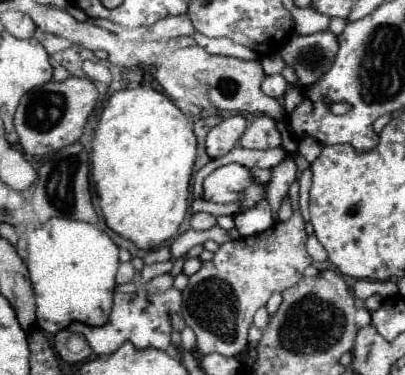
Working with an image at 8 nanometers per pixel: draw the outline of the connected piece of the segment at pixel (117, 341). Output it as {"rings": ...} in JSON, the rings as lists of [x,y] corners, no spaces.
{"rings":[[[116,292],[114,294],[114,308],[112,308],[112,314],[110,314],[110,320],[106,326],[100,326],[100,328],[92,328],[92,326],[86,326],[82,322],[72,322],[68,326],[70,332],[76,332],[76,334],[82,334],[92,352],[96,356],[104,356],[104,354],[112,354],[116,352],[126,340],[132,342],[136,346],[136,350],[144,350],[144,348],[158,348],[158,350],[166,350],[170,346],[170,334],[172,334],[172,324],[170,324],[170,318],[166,314],[158,314],[158,312],[150,312],[150,302],[148,298],[144,296],[134,296],[134,294],[122,294],[122,292]]]}

